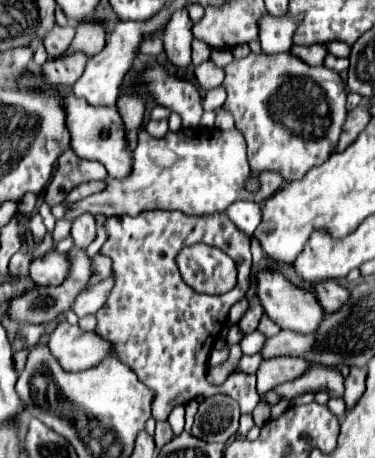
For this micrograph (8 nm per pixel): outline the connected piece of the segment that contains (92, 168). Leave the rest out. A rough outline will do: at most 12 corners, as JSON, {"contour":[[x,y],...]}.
{"contour":[[71,149],[59,157],[45,201],[53,207],[71,187],[107,181],[101,163],[81,159]]}

